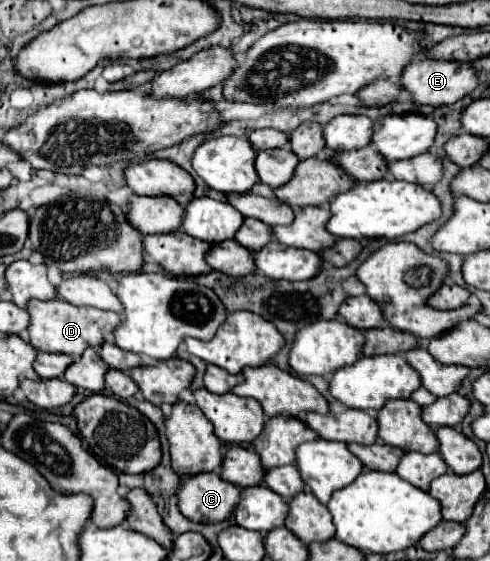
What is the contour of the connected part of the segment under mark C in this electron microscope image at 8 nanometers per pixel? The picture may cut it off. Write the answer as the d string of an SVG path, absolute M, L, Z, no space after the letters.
M200 473L180 485L178 507L188 519L192 519L196 523L220 523L220 521L226 521L232 517L236 503L240 501L240 493L242 493L242 489L238 485L224 481L218 473Z

